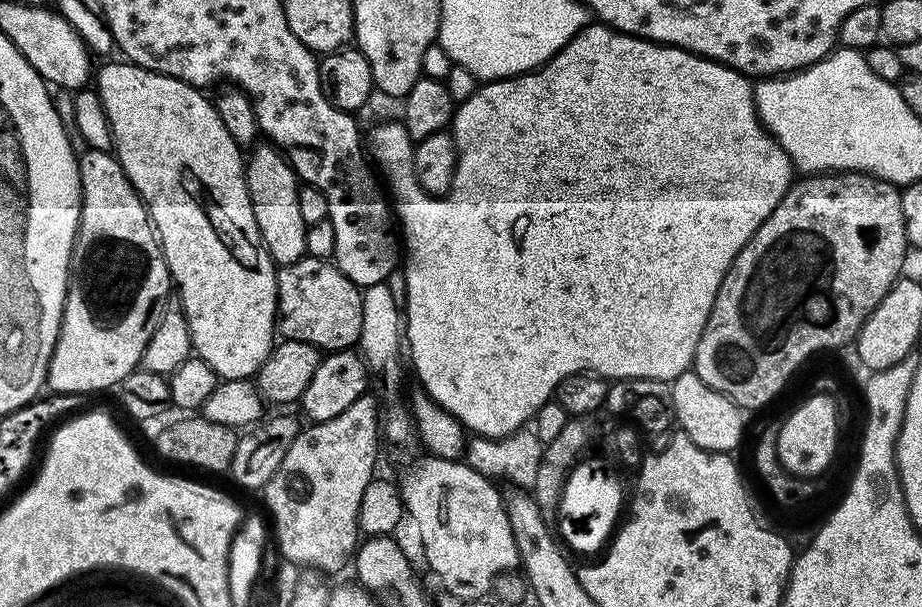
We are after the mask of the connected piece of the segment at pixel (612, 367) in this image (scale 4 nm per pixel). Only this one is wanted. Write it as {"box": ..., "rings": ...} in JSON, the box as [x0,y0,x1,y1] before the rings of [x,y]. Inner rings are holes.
{"box":[366,22,794,440],"rings":[[[599,22],[589,23],[576,37],[561,50],[552,60],[542,68],[534,72],[525,72],[523,76],[513,76],[511,80],[493,80],[484,82],[477,87],[476,92],[470,98],[459,101],[454,112],[454,119],[450,125],[451,131],[456,138],[456,176],[452,180],[452,191],[446,196],[431,197],[422,190],[422,186],[416,177],[416,171],[410,159],[410,141],[407,135],[402,134],[399,123],[388,120],[385,124],[376,124],[366,132],[366,152],[374,161],[377,169],[384,168],[384,176],[388,179],[387,191],[392,191],[391,199],[394,201],[395,211],[398,213],[398,228],[402,233],[402,252],[406,257],[404,268],[404,296],[408,299],[406,304],[406,352],[412,355],[412,368],[420,379],[419,386],[422,392],[430,397],[438,407],[452,415],[469,433],[477,437],[488,437],[492,440],[500,440],[514,432],[520,431],[535,417],[536,411],[545,402],[553,399],[558,382],[570,374],[579,372],[592,372],[595,376],[602,376],[609,382],[617,380],[629,380],[630,378],[654,378],[655,380],[667,380],[669,382],[681,376],[683,372],[693,367],[696,351],[698,350],[698,338],[702,338],[702,330],[706,330],[706,322],[710,318],[710,310],[714,306],[714,298],[718,298],[718,290],[722,286],[722,278],[730,270],[734,258],[750,242],[750,238],[774,214],[778,202],[787,194],[794,183],[794,165],[791,158],[782,150],[782,146],[768,132],[760,122],[760,116],[756,112],[756,97],[754,84],[749,77],[744,76],[738,70],[727,68],[713,60],[707,60],[693,52],[687,52],[681,48],[672,48],[668,44],[656,44],[652,40],[639,40],[625,32],[618,32]]]}

